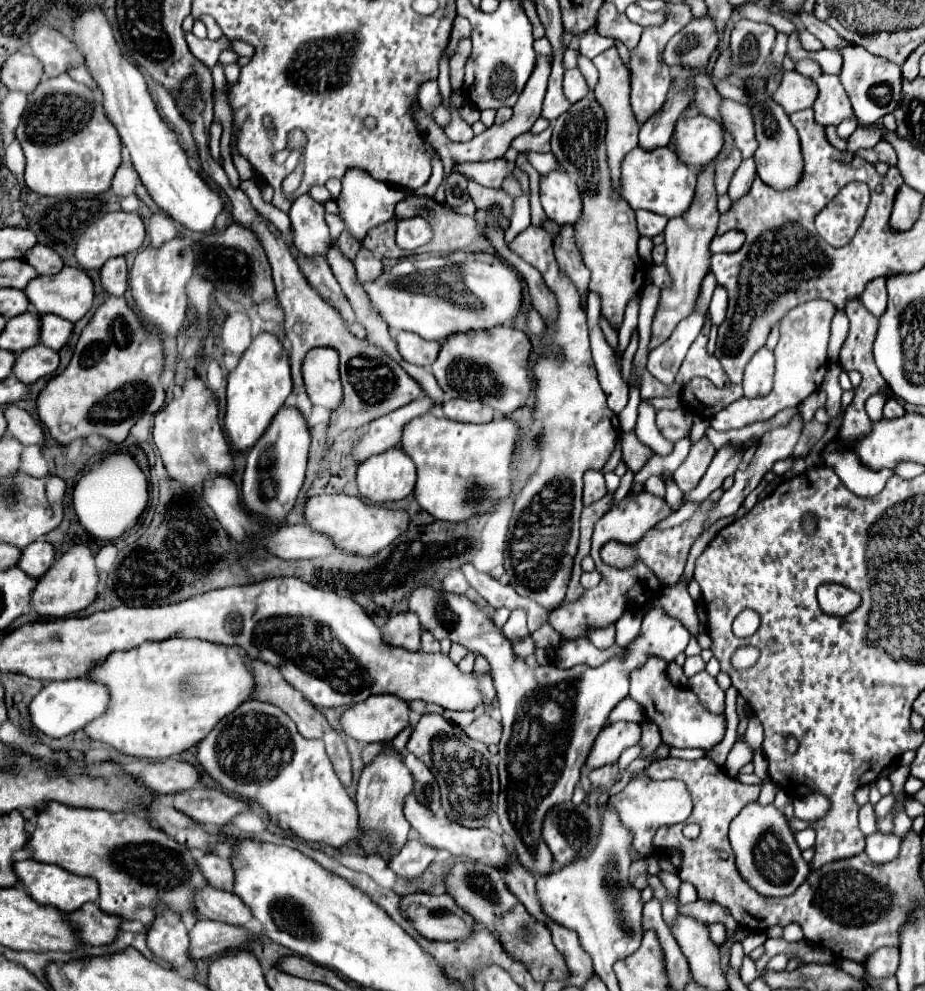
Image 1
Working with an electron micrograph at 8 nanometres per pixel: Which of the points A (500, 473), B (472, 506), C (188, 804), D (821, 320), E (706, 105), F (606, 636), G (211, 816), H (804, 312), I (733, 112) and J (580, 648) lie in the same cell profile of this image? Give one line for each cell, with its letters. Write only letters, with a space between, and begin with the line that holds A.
A B
C G
D H
E
F
I
J

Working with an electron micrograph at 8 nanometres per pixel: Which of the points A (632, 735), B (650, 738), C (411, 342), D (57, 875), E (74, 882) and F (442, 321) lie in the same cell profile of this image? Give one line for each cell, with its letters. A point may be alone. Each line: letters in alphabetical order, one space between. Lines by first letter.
A
B
C
D E
F

